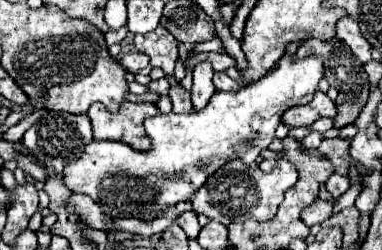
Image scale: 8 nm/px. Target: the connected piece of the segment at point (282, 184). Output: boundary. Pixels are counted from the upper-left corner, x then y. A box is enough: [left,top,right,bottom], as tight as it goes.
[191,160,297,226]

